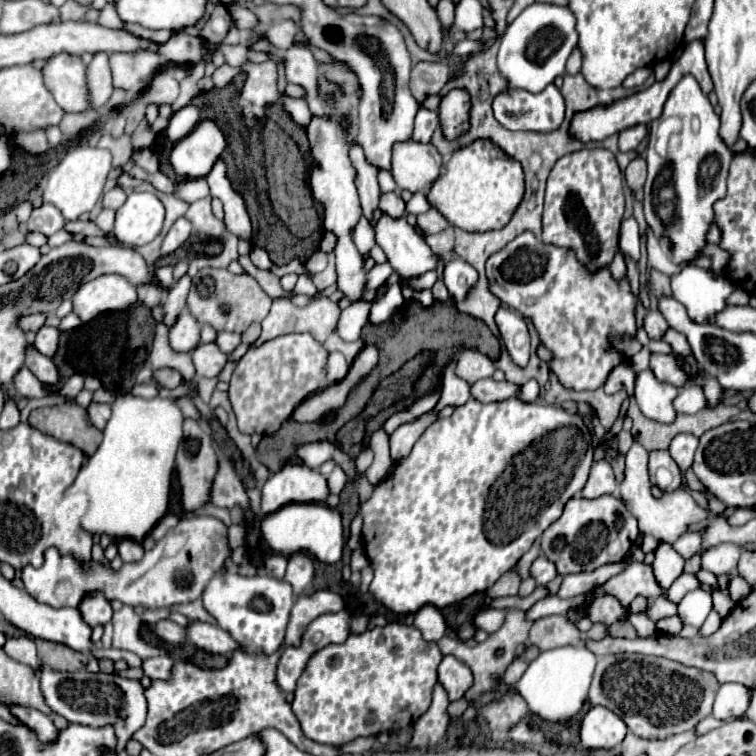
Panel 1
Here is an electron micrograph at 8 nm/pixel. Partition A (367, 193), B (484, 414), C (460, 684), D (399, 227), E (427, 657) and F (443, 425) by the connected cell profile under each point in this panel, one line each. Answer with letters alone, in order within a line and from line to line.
A
B F
C
D
E

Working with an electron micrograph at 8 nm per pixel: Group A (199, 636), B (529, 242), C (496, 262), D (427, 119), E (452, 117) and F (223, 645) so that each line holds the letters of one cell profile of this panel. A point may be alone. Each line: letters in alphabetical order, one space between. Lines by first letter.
A F
B C
D
E

